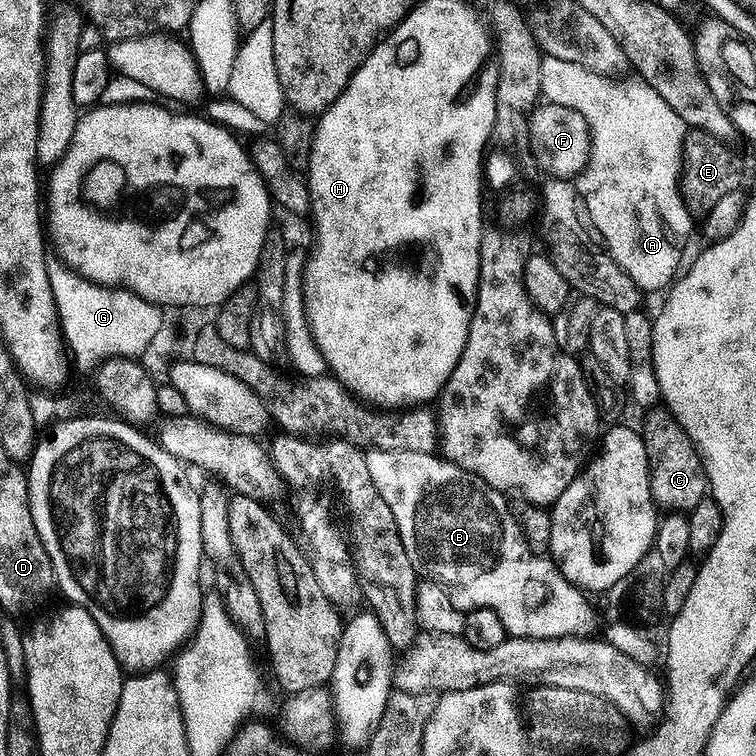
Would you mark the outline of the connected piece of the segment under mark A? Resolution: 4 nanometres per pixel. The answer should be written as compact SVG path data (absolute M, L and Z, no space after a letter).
M545 55L541 62L541 86L540 96L547 103L557 104L558 106L570 106L574 110L578 110L578 114L582 114L582 118L586 118L586 126L588 133L592 139L592 149L588 155L588 164L581 172L574 177L569 185L564 188L564 192L568 192L568 201L581 202L588 204L588 208L592 208L592 217L590 220L596 220L596 228L600 228L600 232L604 232L604 236L608 236L608 240L602 245L605 252L616 252L616 257L612 260L626 274L630 274L630 278L639 286L645 293L656 292L667 289L669 285L677 279L679 258L681 257L682 248L689 243L688 235L692 232L692 223L694 217L688 211L688 207L684 205L683 198L680 197L680 170L682 167L682 157L684 154L684 138L686 135L686 125L682 118L675 113L674 109L662 100L657 90L654 90L641 78L633 78L634 80L611 80L608 76L600 76L599 71L589 70L582 67L581 64L574 62L566 62L562 58L554 58L550 55Z

